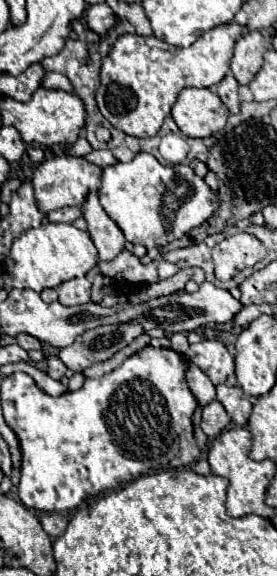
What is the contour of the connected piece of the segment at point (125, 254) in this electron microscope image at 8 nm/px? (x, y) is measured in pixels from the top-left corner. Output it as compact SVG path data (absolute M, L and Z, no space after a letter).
M123 249L115 261L97 261L97 267L103 277L109 277L115 291L129 291L133 287L143 287L143 285L153 285L159 281L157 275L157 265L159 259L153 259L151 263L141 263L137 255L131 251Z

